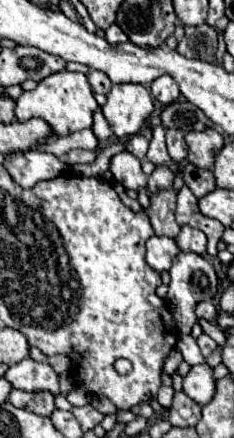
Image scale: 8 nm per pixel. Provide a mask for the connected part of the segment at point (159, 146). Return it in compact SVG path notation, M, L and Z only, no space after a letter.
M160 125L153 129L157 129L157 132L153 132L147 158L149 158L153 164L157 164L157 166L165 164L165 166L171 168L173 172L177 172L177 162L173 162L173 160L169 158L169 154L167 154L166 137L163 126Z

